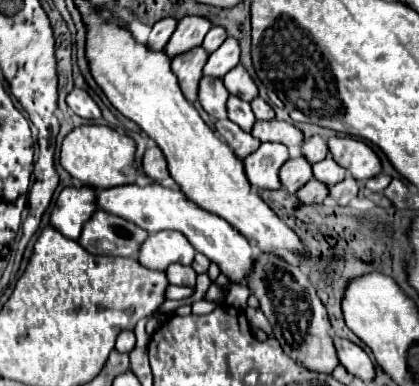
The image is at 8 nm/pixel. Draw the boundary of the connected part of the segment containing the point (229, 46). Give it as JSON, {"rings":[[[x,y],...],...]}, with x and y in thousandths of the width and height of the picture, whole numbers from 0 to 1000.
{"rings":[[[544,96],[539,111],[530,122],[520,122],[492,174],[487,174],[487,194],[501,194],[501,199],[535,199],[554,174],[563,174],[573,163],[573,117],[558,96]]]}

